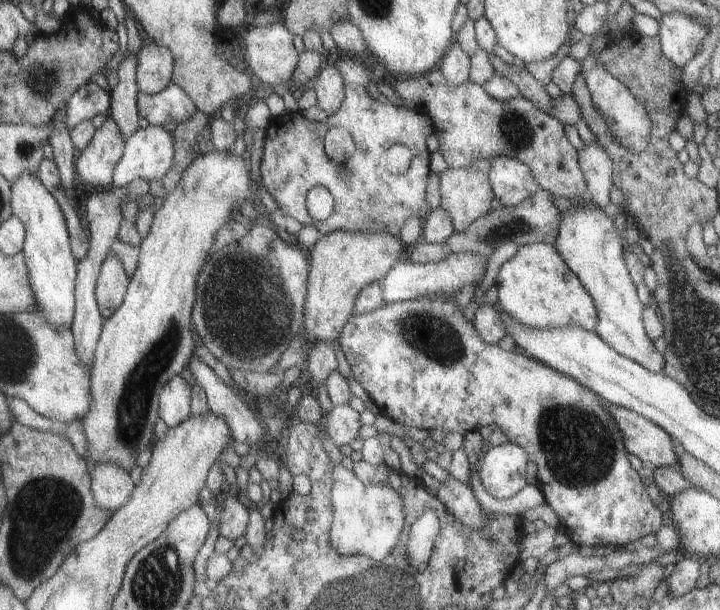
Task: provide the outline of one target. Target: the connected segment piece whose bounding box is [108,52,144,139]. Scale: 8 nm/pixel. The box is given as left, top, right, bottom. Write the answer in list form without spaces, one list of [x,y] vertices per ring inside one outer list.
[[[125,54],[119,65],[119,82],[111,92],[111,118],[122,132],[123,139],[129,139],[143,124],[144,119],[138,112],[137,98],[141,93],[136,82],[138,61],[136,54]]]

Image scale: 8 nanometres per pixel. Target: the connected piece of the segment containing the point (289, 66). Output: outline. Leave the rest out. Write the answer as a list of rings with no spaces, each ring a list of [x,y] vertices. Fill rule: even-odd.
[[[277,22],[247,26],[244,33],[245,58],[253,75],[271,87],[289,82],[297,65],[290,32]]]

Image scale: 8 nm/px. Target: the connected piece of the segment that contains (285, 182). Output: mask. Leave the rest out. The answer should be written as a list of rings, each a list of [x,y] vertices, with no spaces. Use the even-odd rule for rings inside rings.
[[[338,52],[336,55],[330,56],[327,62],[332,64],[342,79],[343,99],[339,109],[334,114],[329,115],[325,122],[307,120],[299,111],[286,112],[282,116],[273,117],[265,129],[263,160],[259,166],[261,184],[271,195],[271,198],[274,198],[275,204],[278,206],[278,214],[294,219],[302,227],[313,226],[322,236],[336,229],[347,231],[380,229],[389,232],[391,235],[398,235],[402,223],[409,216],[414,215],[423,219],[430,211],[425,203],[424,195],[427,176],[430,172],[430,153],[427,151],[425,140],[432,133],[431,120],[427,114],[411,111],[405,106],[397,107],[391,103],[380,104],[377,100],[373,100],[366,90],[373,77],[361,58],[353,54],[347,54],[347,52]],[[332,127],[345,130],[354,143],[353,153],[345,163],[346,175],[341,175],[343,174],[343,166],[333,164],[324,152],[324,135]],[[393,144],[403,144],[412,155],[409,168],[402,174],[389,174],[385,170],[385,164],[383,164],[383,158],[381,158],[385,154],[385,150]],[[315,186],[323,186],[333,200],[333,211],[325,220],[321,221],[312,220],[307,215],[305,207],[306,192]]]

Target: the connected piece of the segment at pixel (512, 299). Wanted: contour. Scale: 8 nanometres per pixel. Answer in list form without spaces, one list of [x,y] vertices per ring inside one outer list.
[[[528,243],[518,248],[518,252],[501,264],[496,275],[496,282],[491,299],[497,300],[500,308],[520,324],[541,329],[544,327],[579,326],[587,331],[594,331],[596,309],[591,298],[571,270],[563,263],[551,243]]]

